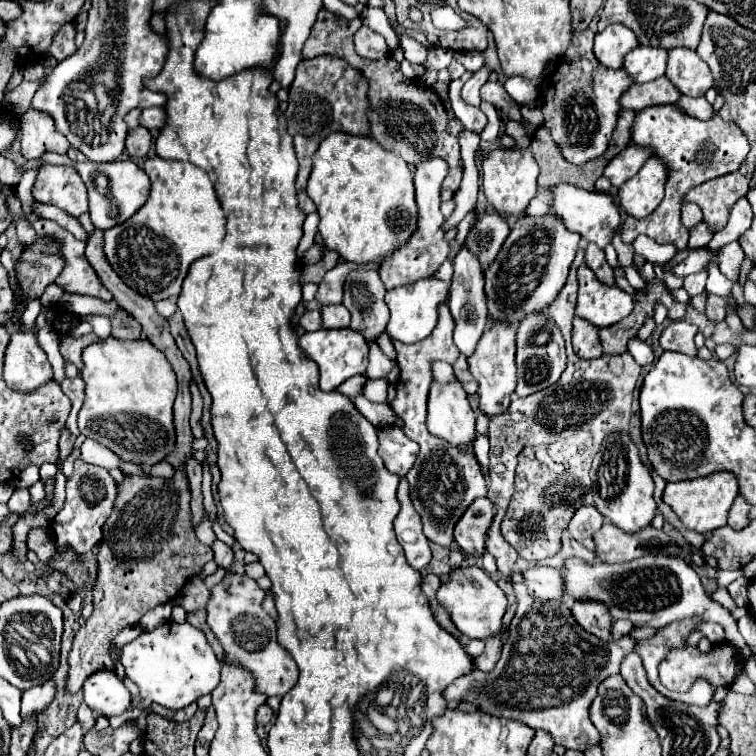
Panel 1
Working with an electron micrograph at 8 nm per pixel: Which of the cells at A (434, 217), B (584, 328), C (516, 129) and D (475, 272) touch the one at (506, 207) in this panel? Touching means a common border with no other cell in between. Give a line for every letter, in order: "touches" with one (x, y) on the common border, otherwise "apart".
A: apart
B: apart
C: touches (521, 148)
D: apart

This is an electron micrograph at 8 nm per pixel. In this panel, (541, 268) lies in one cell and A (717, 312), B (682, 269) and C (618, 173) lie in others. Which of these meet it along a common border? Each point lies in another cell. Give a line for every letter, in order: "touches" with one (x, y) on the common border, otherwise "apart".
A: apart
B: apart
C: apart

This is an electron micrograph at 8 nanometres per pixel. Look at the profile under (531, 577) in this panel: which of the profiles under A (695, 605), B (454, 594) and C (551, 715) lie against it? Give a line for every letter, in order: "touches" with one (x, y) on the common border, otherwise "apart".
A: touches (564, 581)
B: apart
C: touches (538, 597)

